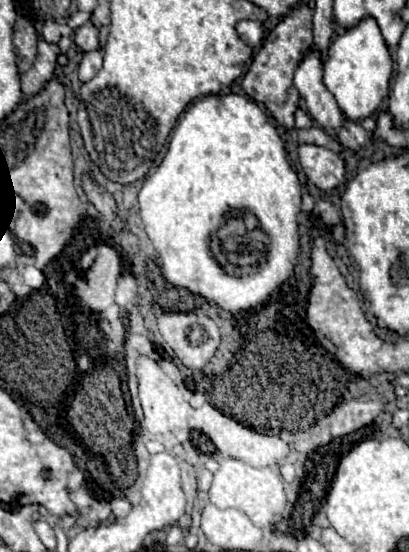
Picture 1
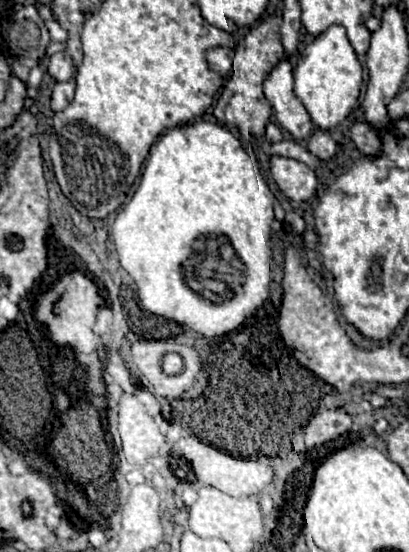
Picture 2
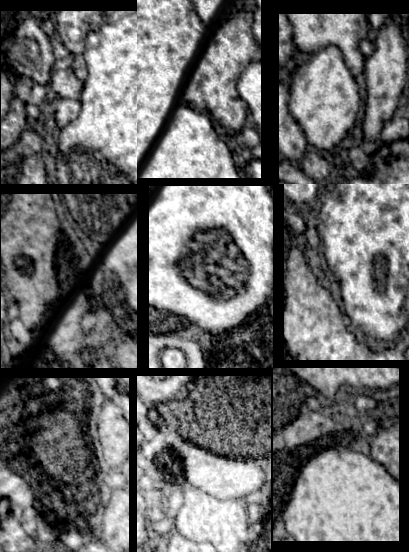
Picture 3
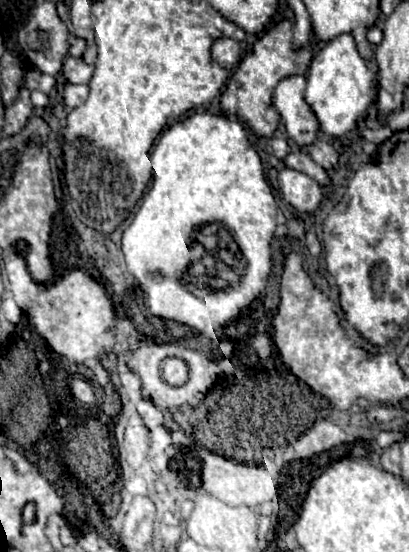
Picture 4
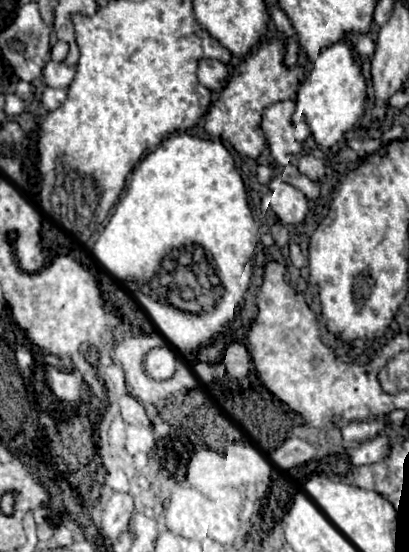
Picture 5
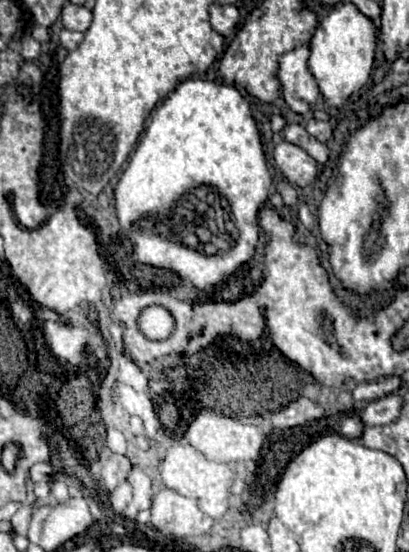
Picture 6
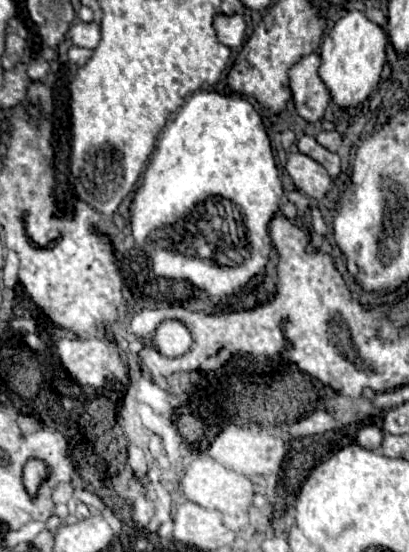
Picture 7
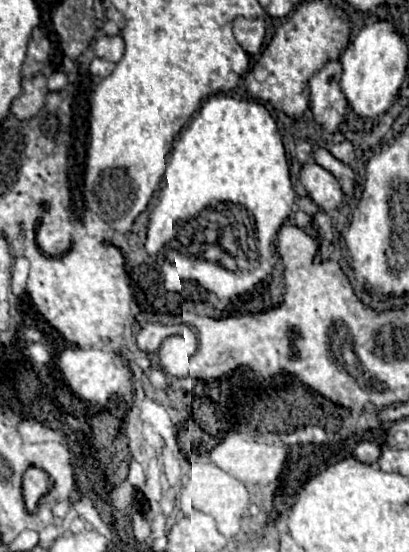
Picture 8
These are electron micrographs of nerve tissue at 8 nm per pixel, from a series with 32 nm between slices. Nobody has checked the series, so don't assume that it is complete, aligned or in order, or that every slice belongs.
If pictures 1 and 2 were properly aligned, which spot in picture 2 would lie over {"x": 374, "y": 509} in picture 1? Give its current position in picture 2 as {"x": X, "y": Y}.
{"x": 352, "y": 519}

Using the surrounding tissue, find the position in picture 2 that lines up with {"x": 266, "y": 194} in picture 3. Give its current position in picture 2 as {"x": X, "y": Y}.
{"x": 264, "y": 182}

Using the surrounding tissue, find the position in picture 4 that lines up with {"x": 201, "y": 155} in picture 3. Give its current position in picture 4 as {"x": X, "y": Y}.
{"x": 231, "y": 163}

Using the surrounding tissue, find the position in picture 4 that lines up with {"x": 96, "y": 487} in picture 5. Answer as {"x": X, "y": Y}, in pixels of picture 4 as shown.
{"x": 117, "y": 494}

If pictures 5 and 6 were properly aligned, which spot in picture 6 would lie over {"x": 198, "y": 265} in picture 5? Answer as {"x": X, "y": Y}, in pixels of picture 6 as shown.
{"x": 213, "y": 209}

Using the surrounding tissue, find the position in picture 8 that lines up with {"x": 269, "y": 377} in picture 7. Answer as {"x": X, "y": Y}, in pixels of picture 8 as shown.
{"x": 270, "y": 386}

